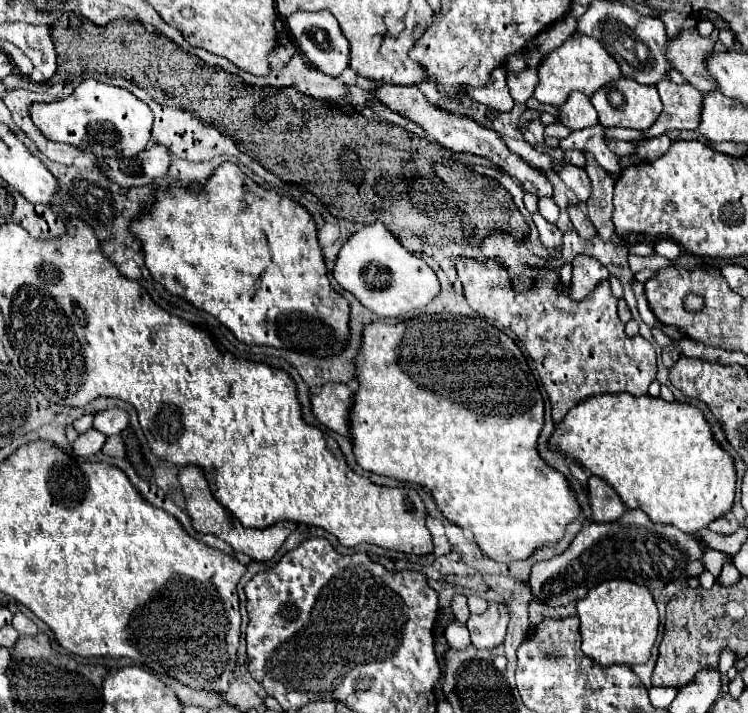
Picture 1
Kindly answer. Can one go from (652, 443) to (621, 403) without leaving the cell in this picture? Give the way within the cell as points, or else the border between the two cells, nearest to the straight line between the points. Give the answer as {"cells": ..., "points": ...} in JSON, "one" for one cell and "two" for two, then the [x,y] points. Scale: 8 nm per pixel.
{"cells":"one","points":[[634,413]]}

